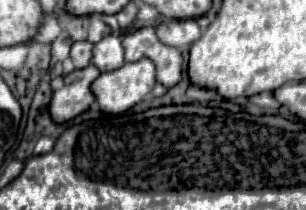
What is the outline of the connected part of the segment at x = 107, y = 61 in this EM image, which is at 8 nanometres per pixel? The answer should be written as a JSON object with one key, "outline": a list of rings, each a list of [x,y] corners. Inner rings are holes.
{"outline":[[[105,36],[101,42],[93,46],[91,64],[97,66],[101,72],[117,70],[125,64],[123,60],[123,46],[117,36]]]}

